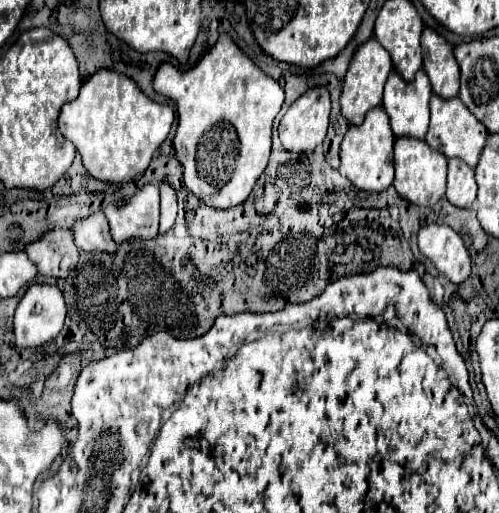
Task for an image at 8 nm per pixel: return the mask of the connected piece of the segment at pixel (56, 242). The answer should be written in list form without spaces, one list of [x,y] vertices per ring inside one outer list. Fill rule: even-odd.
[[[53,230],[25,246],[29,260],[39,266],[39,274],[67,278],[79,262],[79,248],[73,244],[69,230]]]

